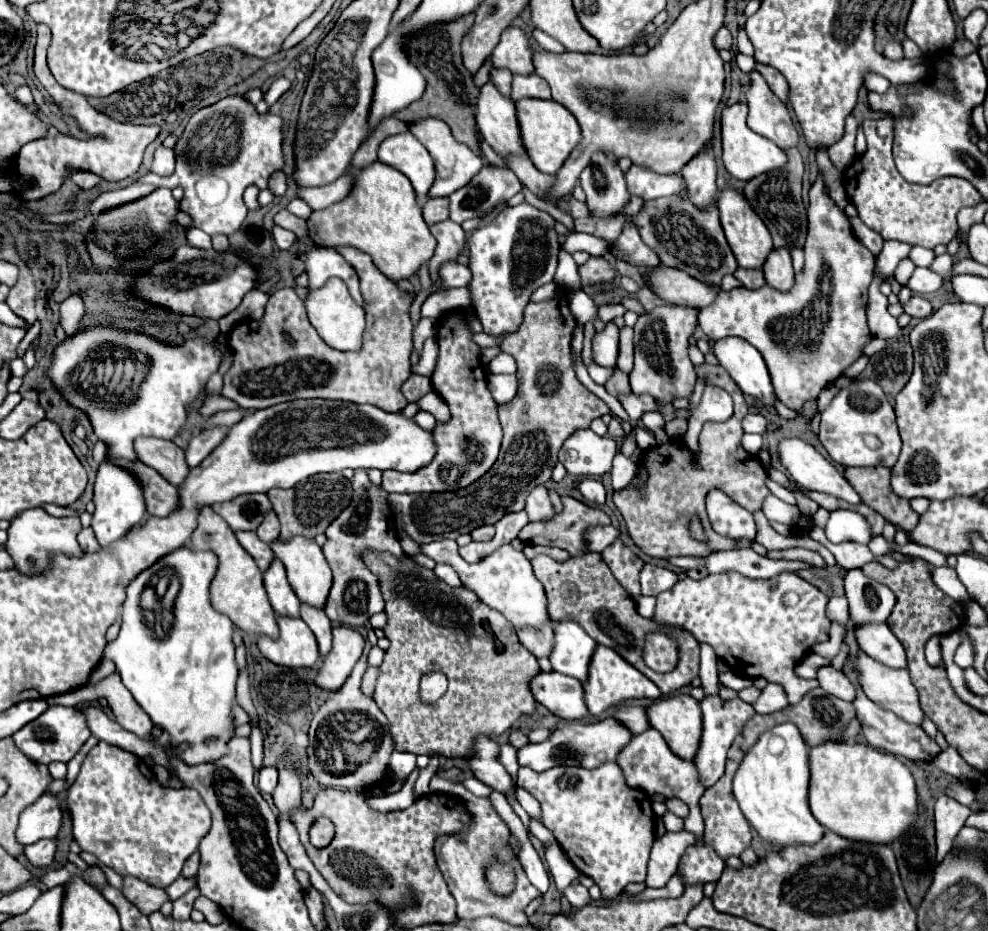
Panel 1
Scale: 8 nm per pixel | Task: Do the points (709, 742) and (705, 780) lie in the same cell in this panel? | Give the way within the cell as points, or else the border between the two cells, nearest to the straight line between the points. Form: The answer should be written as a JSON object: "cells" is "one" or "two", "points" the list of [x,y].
{"cells":"one","points":[[705,761]]}

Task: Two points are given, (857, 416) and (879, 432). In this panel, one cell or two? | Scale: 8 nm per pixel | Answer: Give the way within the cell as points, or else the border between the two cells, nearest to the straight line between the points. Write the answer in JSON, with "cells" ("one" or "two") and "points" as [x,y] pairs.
{"cells":"one","points":[[865,430]]}

